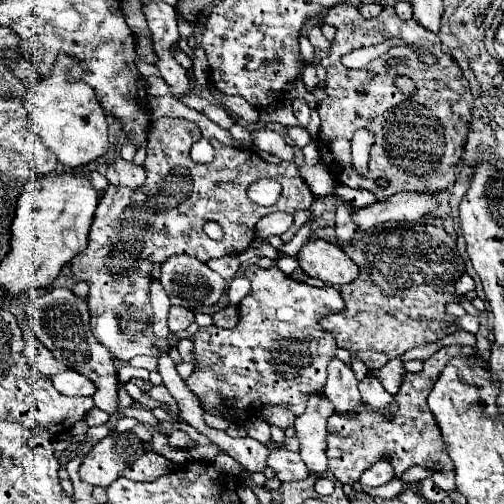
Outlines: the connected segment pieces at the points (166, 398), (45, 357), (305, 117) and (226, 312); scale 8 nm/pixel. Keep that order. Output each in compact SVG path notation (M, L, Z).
M159 384L159 386L153 386L149 392L147 392L153 400L157 400L157 402L161 402L163 406L167 406L171 412L175 412L175 414L179 414L179 406L177 406L177 402L175 402L175 398L167 392L167 388L163 386L163 384Z
M23 328L23 342L25 342L25 356L29 360L29 364L37 370L41 370L41 374L45 374L47 378L67 370L67 366L63 362L59 362L45 346L41 346L41 342L37 340L37 336L29 330L29 328Z
M295 100L295 102L291 102L291 106L293 106L295 118L299 120L299 124L301 124L303 128L307 128L309 122L311 122L311 114L309 114L309 106L307 106L307 102L305 102L305 100Z
M237 306L223 308L213 314L213 324L219 328L233 328L237 324Z

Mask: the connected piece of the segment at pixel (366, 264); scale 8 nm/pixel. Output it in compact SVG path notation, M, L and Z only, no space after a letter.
M413 222L395 228L369 230L359 240L347 244L345 252L359 266L359 276L351 284L339 288L345 300L343 312L323 318L321 326L335 336L339 348L357 352L369 370L383 368L391 358L401 356L415 346L437 342L459 330L453 324L453 318L445 312L445 304L457 298L453 284L465 274L465 264L457 252L455 240L441 226Z

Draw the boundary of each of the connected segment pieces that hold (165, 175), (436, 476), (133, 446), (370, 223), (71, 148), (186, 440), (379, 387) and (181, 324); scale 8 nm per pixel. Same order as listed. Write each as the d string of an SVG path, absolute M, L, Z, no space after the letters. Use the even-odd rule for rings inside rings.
M167 116L153 120L149 126L145 186L141 186L141 190L109 186L99 200L89 232L89 246L69 262L73 276L89 284L87 306L91 312L93 336L123 362L129 362L137 354L159 354L151 330L153 310L149 286L153 280L153 266L161 266L173 254L187 254L203 262L239 254L253 242L255 224L265 214L277 210L293 214L297 208L309 208L315 200L293 160L269 164L257 158L257 152L225 146L217 138L211 138L215 160L211 164L195 164L189 158L189 148L199 138L201 130L191 120ZM265 176L279 178L283 186L279 202L269 208L251 202L245 194L251 182ZM205 220L221 224L225 232L223 240L213 242L203 232Z
M441 470L441 472L433 472L431 480L445 492L451 492L455 490L455 474L449 472L449 470Z
M129 434L107 436L97 442L91 452L83 458L79 476L91 486L109 486L115 478L119 478L129 464L133 464L145 452L143 442Z
M399 192L383 202L373 202L353 210L353 222L359 230L369 230L388 222L413 222L437 208L437 198L419 192Z
M57 54L49 78L43 78L37 88L27 90L27 110L33 120L33 130L41 136L45 146L55 152L57 160L67 168L95 162L109 148L105 112L89 84L81 80L71 82L67 78L73 66L81 66L81 62L71 54Z
M173 430L171 436L169 436L169 444L171 446L177 446L177 448L185 448L185 446L191 446L195 442L183 430Z
M371 372L359 382L359 392L361 400L367 406L371 406L371 410L383 410L393 402L393 396L383 388L383 384Z
M171 306L167 322L169 322L169 330L175 334L179 330L185 330L193 322L193 312L185 310L183 306Z

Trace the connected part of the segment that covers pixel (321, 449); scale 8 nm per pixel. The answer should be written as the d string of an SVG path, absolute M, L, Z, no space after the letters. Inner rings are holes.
M315 394L307 402L305 414L295 420L295 432L301 444L301 458L311 474L327 470L327 418L333 414L333 404L325 394Z

